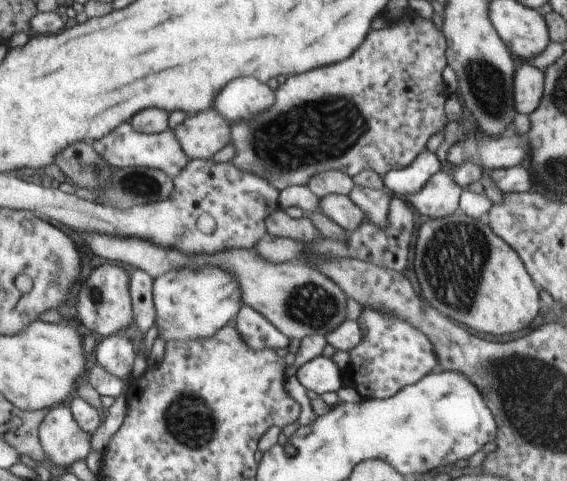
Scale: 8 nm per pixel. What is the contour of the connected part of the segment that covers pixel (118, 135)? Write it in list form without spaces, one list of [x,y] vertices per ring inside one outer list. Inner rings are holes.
[[[128,122],[118,126],[110,136],[94,142],[94,150],[113,168],[148,167],[161,170],[170,178],[177,177],[190,160],[172,131],[154,130],[148,134],[136,134]]]

